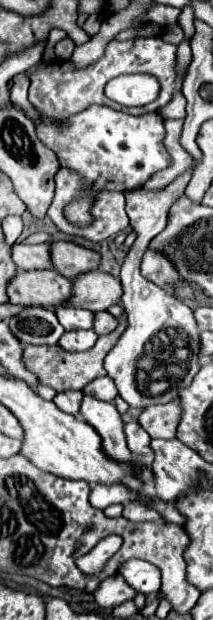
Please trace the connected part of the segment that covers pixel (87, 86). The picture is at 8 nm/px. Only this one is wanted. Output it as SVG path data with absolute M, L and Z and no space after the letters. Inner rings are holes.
M156 36L146 37L146 39L132 39L132 41L114 41L106 47L104 57L96 63L90 65L86 69L75 69L72 62L52 63L52 65L44 65L44 69L36 71L30 77L30 103L38 109L40 115L52 119L54 123L62 125L64 121L68 121L68 117L84 111L88 105L108 105L110 107L110 99L104 95L104 87L110 79L114 79L116 75L122 73L154 73L160 79L160 97L144 107L118 107L114 105L114 109L130 113L130 115L142 115L142 113L150 113L150 111L158 111L162 109L174 95L176 89L180 89L180 81L178 81L178 71L176 71L176 45L166 43L162 38Z

